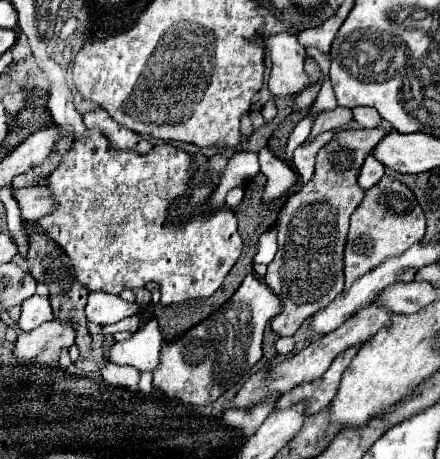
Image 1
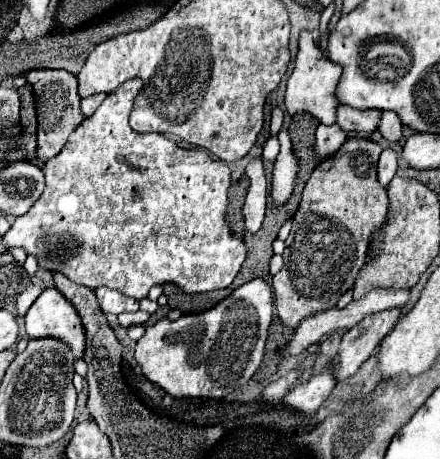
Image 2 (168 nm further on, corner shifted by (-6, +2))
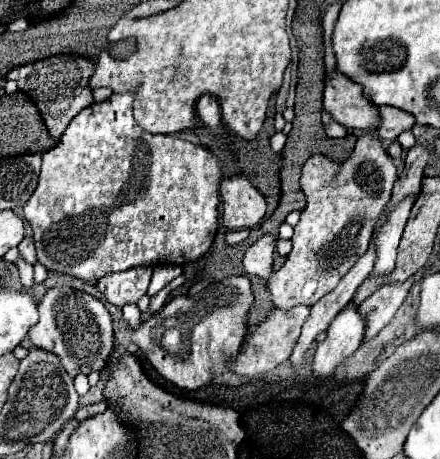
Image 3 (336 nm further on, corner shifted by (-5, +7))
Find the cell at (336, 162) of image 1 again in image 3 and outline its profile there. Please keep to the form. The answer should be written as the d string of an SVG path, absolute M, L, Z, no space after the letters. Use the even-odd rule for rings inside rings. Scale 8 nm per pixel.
M362 136L354 152L344 164L336 164L326 156L310 156L304 162L300 186L306 194L306 208L300 222L294 226L294 248L280 270L266 276L274 306L290 310L298 304L312 306L324 294L336 288L342 276L370 246L370 238L378 216L390 202L398 170L374 136Z

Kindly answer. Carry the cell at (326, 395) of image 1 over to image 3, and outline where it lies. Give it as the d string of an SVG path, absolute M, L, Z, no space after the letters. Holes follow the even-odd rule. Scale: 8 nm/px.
M408 278L402 284L386 284L386 286L378 288L368 300L362 302L360 310L368 320L368 330L366 330L364 342L374 338L386 326L386 322L390 322L390 318L396 314L396 310L404 302L412 282L414 282L414 278Z

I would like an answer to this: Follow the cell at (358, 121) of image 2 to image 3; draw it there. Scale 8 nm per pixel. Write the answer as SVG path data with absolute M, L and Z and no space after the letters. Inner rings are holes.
M380 106L380 116L382 116L382 124L376 132L380 138L386 138L386 140L396 140L402 132L412 130L416 124L414 116L392 106Z

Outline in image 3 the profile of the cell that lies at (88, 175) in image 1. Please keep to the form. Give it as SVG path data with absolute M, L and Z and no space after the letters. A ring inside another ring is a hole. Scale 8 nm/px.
M126 92L126 94L112 94L104 102L90 104L76 118L72 118L72 122L68 124L60 142L52 150L42 154L40 180L38 180L34 194L30 196L30 200L24 206L24 218L30 222L30 226L34 230L38 262L54 272L62 272L62 274L70 274L70 276L78 276L78 278L102 278L104 274L124 272L124 270L136 268L136 266L156 266L156 264L180 264L182 266L186 262L192 262L192 260L198 260L200 256L204 256L214 242L214 234L216 234L216 226L218 226L216 224L216 216L218 216L216 206L220 202L218 188L220 188L220 180L222 180L218 158L212 152L208 152L206 148L192 144L188 140L174 138L170 134L150 134L144 128L138 128L134 116L132 116L132 102L134 102L134 98L130 96L130 92Z

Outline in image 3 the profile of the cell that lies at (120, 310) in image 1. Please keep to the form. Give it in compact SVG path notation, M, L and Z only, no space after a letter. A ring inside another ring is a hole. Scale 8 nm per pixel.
M132 268L120 274L104 276L98 280L96 286L110 304L126 306L138 302L138 298L146 294L150 276L152 276L150 268Z

